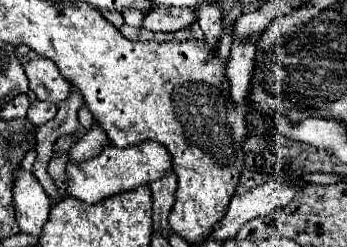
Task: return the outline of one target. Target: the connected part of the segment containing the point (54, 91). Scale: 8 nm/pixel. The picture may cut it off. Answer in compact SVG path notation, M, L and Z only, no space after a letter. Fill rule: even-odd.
M38 57L24 63L24 73L30 81L30 89L40 101L60 105L70 95L70 83L60 75L54 61Z

